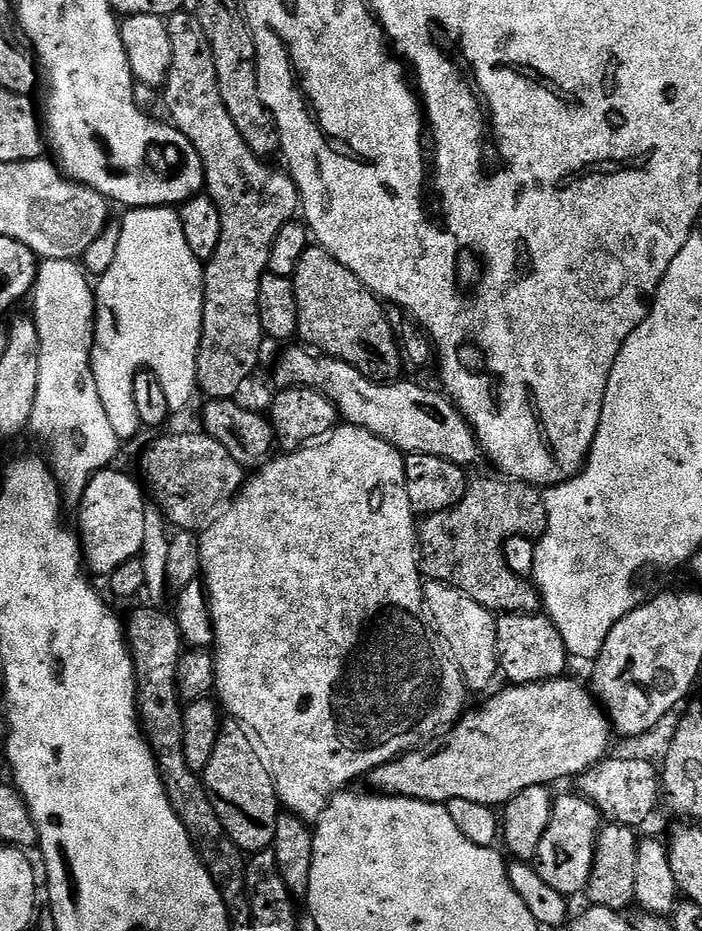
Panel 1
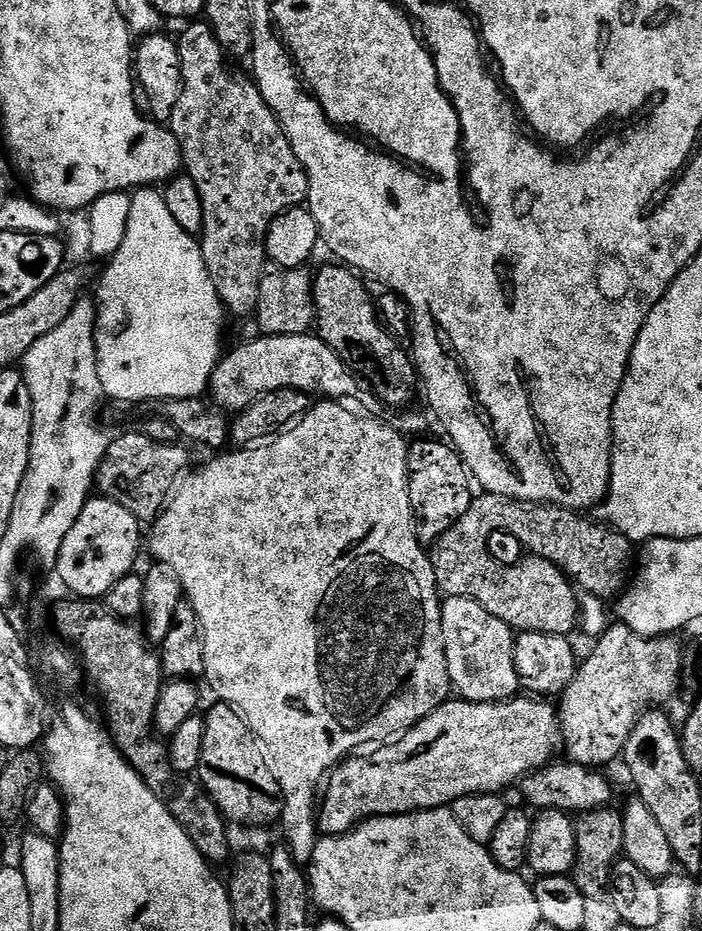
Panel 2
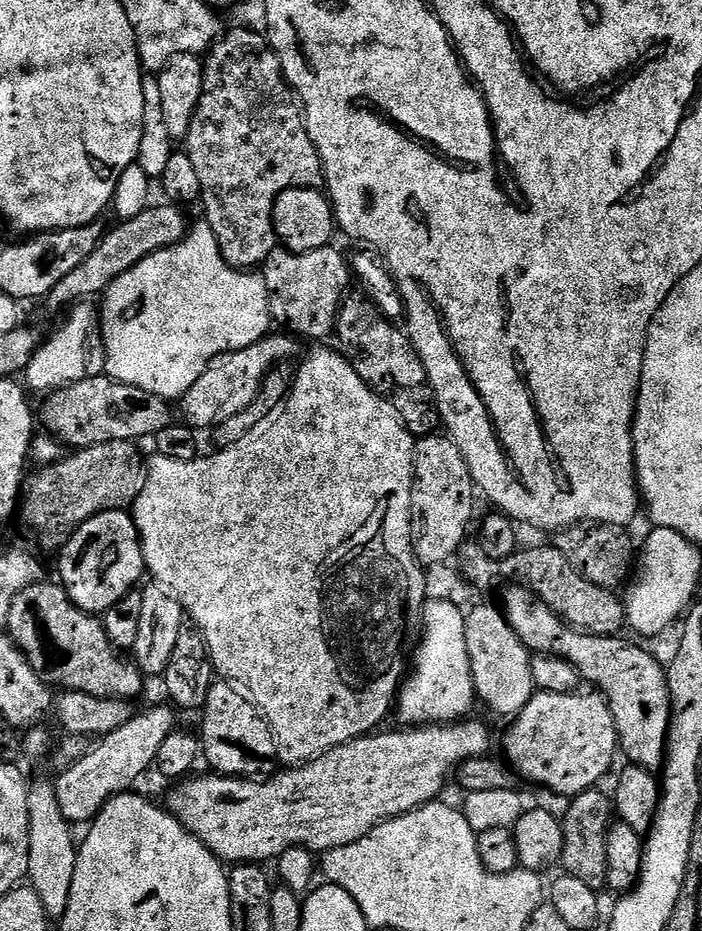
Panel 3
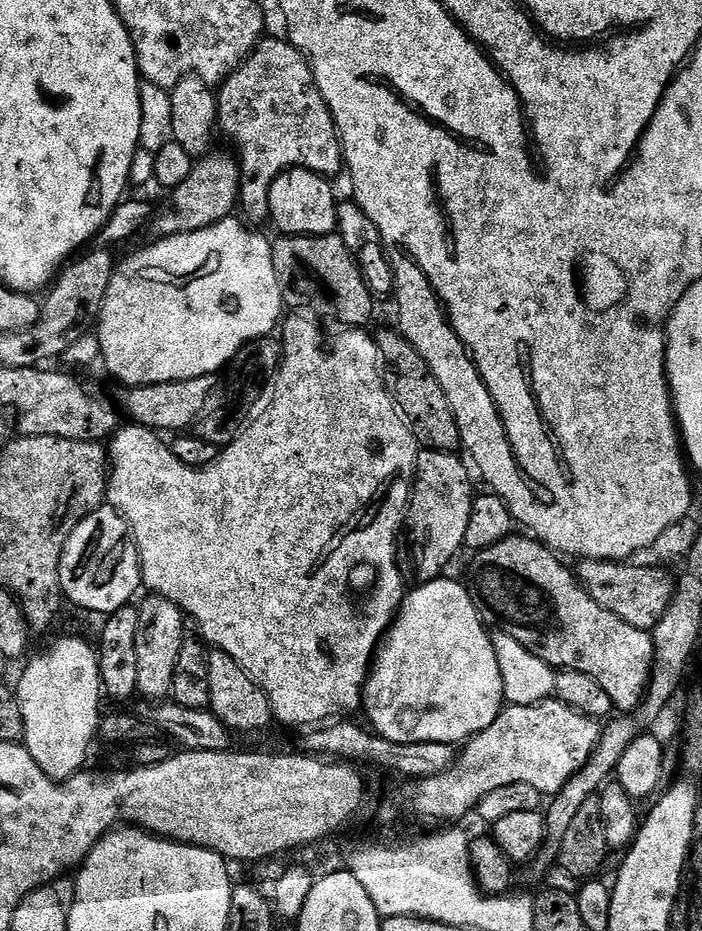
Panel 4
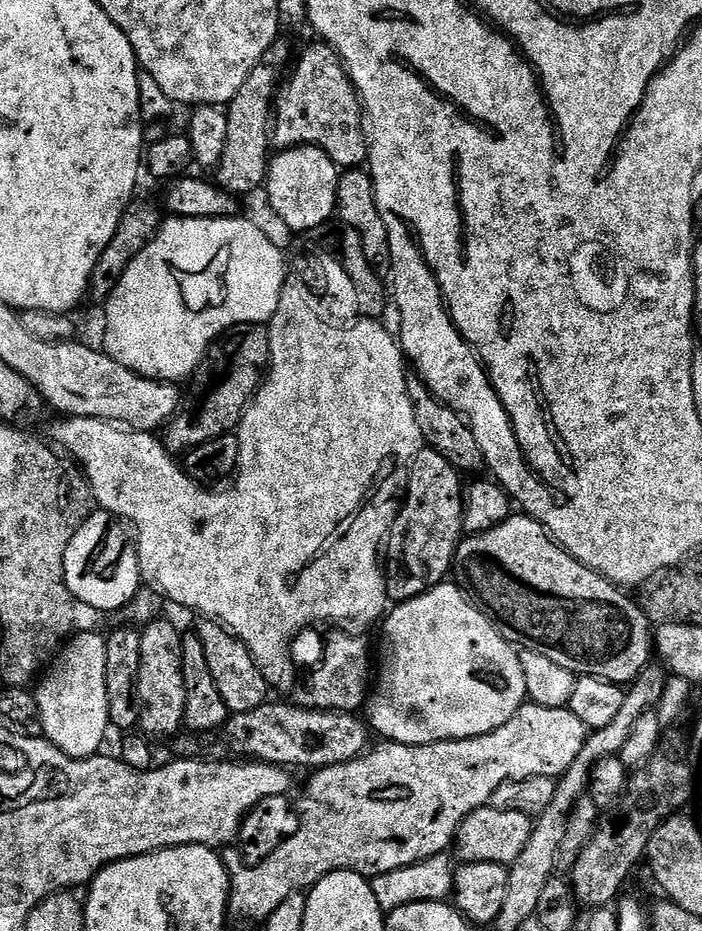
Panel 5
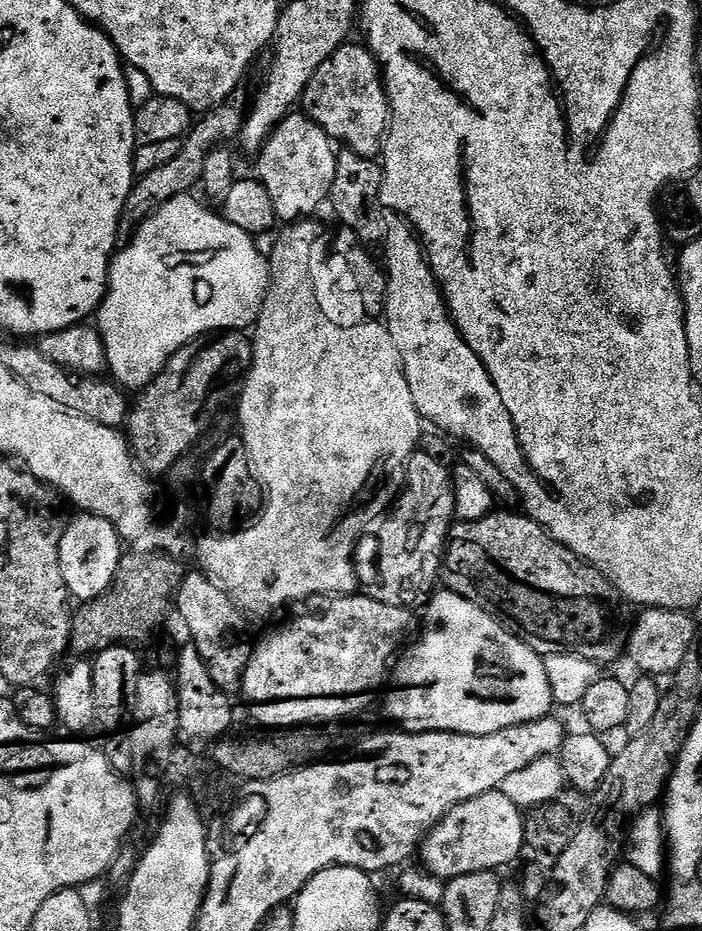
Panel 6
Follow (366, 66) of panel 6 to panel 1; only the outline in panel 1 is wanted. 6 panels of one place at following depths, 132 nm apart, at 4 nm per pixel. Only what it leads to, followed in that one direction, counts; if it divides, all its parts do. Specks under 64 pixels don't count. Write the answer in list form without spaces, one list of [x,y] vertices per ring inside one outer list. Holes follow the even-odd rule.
[[[177,14],[166,24],[172,61],[162,85],[162,106],[164,102],[171,127],[180,133],[186,144],[188,140],[189,149],[192,147],[196,151],[193,152],[195,159],[199,160],[200,167],[204,170],[206,194],[214,202],[220,223],[218,246],[212,257],[203,265],[204,309],[201,318],[200,345],[197,348],[196,386],[201,393],[205,392],[208,400],[231,400],[242,382],[252,378],[257,371],[255,368],[260,358],[260,340],[262,341],[260,319],[256,313],[260,280],[268,272],[270,250],[278,230],[282,230],[282,226],[295,217],[292,216],[295,212],[297,215],[300,196],[296,184],[289,175],[283,171],[280,173],[267,168],[256,153],[245,146],[243,138],[230,122],[226,110],[216,95],[216,78],[210,74],[212,62],[206,55],[206,48],[199,31],[194,27],[193,17],[184,15]]]

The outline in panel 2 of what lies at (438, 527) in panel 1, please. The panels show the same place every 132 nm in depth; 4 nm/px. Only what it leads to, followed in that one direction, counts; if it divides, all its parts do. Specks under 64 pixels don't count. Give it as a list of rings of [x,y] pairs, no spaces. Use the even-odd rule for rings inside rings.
[[[485,492],[477,495],[473,499],[470,510],[466,510],[466,514],[462,514],[462,518],[458,518],[458,522],[454,522],[454,526],[450,526],[450,530],[446,530],[446,534],[442,534],[431,549],[430,559],[436,575],[437,589],[445,597],[470,597],[486,610],[490,610],[494,618],[511,624],[517,633],[537,632],[571,637],[572,631],[575,628],[577,631],[582,620],[581,597],[576,596],[571,582],[564,577],[563,570],[576,580],[587,595],[610,600],[612,597],[613,599],[619,597],[627,588],[636,566],[636,548],[633,541],[601,521],[583,520],[581,516],[583,516],[581,513],[560,505],[522,503],[518,500],[506,499],[502,495]],[[504,532],[513,534],[529,554],[514,566],[502,566],[494,562],[490,554],[488,539],[492,534]]]

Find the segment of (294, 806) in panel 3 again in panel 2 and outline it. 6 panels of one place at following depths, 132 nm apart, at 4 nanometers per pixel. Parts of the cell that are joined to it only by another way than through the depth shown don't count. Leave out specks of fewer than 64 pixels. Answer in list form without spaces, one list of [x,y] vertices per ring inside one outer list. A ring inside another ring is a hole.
[[[450,698],[443,706],[436,708],[429,714],[420,724],[415,724],[410,731],[405,732],[395,742],[389,743],[387,746],[377,747],[375,750],[369,751],[367,754],[356,754],[351,758],[345,759],[332,769],[326,780],[326,787],[322,792],[322,807],[318,812],[318,828],[324,836],[344,836],[353,828],[360,827],[365,820],[370,820],[378,816],[407,816],[409,812],[426,812],[430,808],[443,808],[451,806],[455,800],[470,794],[478,794],[479,792],[495,792],[503,793],[503,788],[515,785],[524,779],[528,773],[540,768],[543,764],[549,763],[557,755],[558,749],[562,744],[562,733],[560,731],[560,714],[555,703],[549,702],[544,698],[524,698],[528,700],[520,700],[521,698],[513,698],[504,700],[501,704],[475,704],[469,700],[461,700],[459,698]]]

